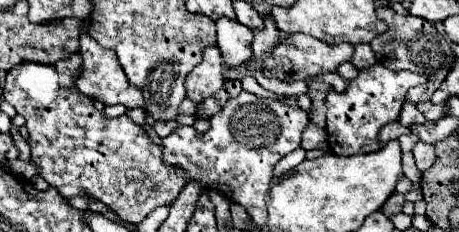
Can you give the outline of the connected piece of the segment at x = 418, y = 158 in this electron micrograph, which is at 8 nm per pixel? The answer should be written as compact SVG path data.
M417 142L415 148L413 148L413 154L415 154L415 164L419 168L419 172L425 172L427 168L433 166L435 162L435 146L433 144L425 144L425 142Z

